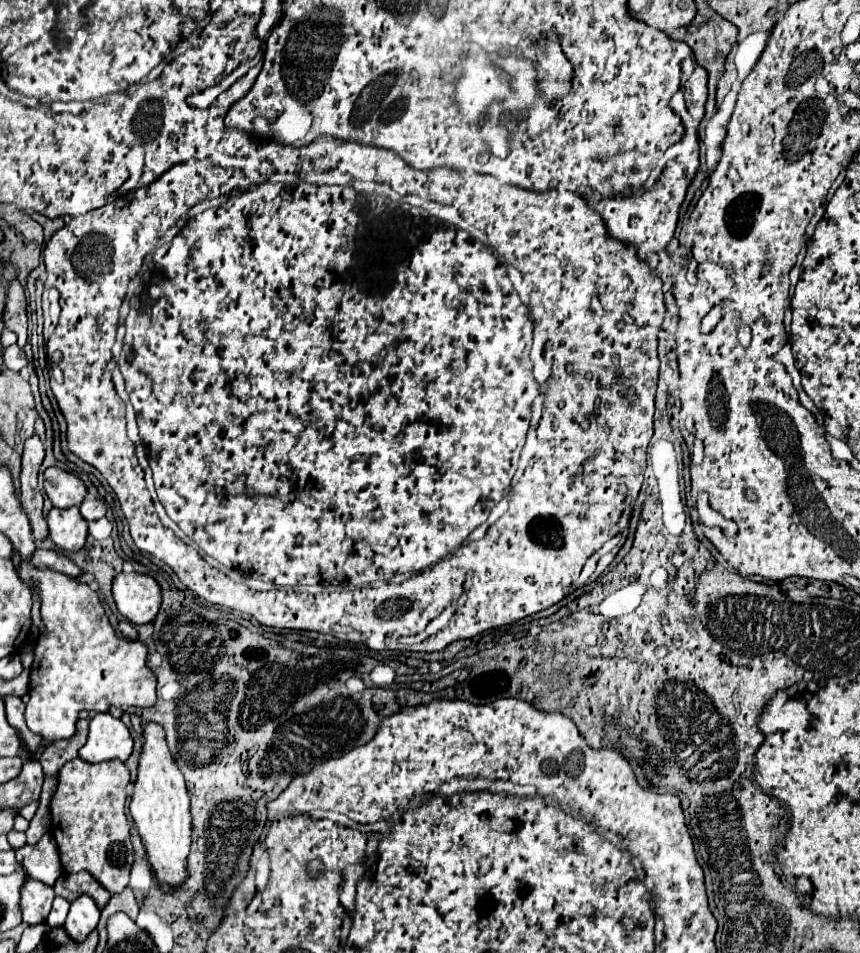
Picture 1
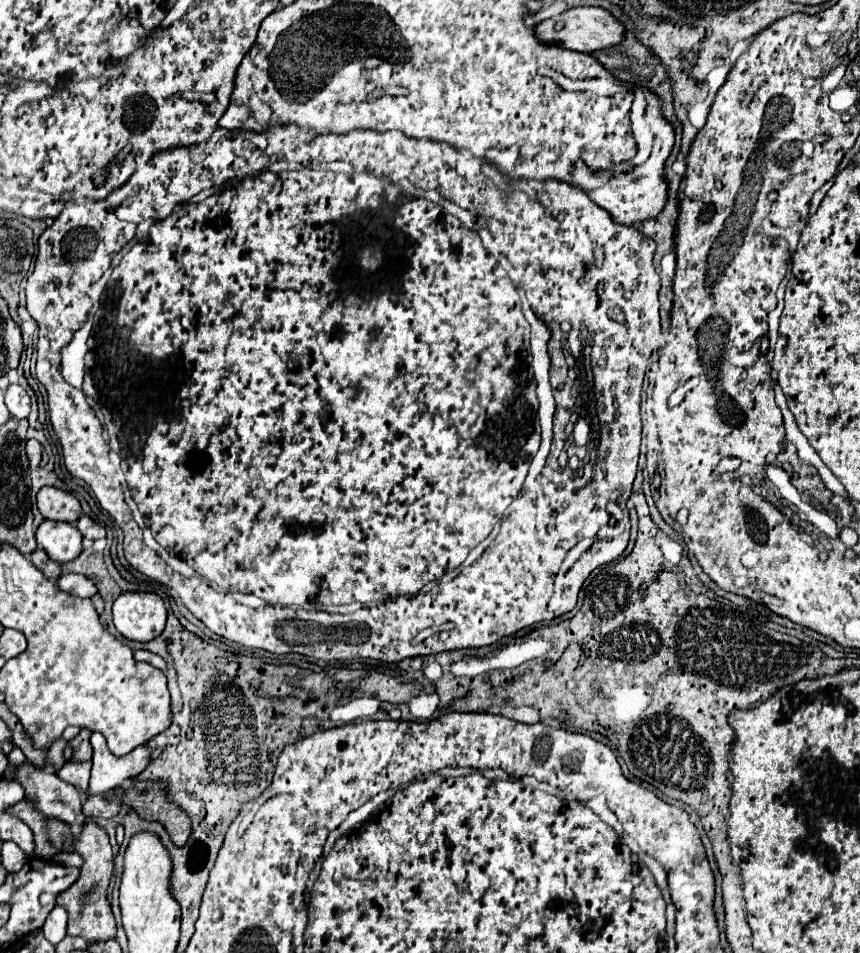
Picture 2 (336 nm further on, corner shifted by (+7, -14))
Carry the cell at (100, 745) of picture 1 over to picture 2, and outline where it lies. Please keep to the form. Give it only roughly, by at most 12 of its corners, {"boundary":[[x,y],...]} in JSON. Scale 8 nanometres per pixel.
{"boundary":[[93,732],[93,768],[85,796],[103,794],[139,776],[151,762],[147,746],[117,758]]}

